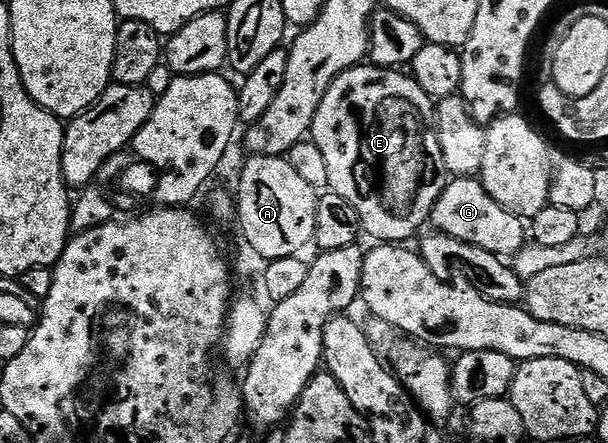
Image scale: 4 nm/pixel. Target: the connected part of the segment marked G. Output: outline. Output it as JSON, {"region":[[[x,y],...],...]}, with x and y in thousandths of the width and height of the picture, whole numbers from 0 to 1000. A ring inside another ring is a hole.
{"region":[[[745,402],[734,409],[732,431],[722,442],[709,485],[709,510],[717,526],[735,537],[775,551],[781,560],[794,560],[819,578],[847,578],[867,553],[867,510],[834,470],[814,460],[783,402]]]}

